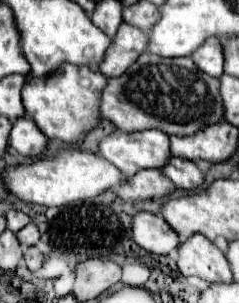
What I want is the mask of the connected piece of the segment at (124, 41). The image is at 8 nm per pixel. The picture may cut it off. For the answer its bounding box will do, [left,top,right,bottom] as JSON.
[100,23,148,77]

